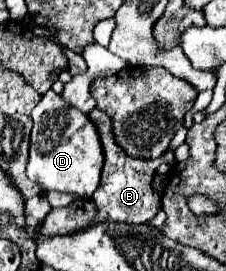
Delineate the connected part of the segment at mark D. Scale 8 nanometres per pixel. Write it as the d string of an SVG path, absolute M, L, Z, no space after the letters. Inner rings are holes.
M47 91L31 113L33 131L29 147L27 175L31 181L39 183L45 191L67 191L81 199L91 197L99 185L103 169L103 147L97 127L91 123L89 115L71 107L65 99Z

